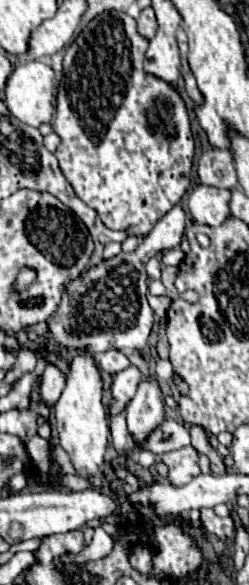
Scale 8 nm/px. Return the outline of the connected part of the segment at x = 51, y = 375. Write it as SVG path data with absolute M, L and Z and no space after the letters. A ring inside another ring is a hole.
M48 362L46 370L44 370L44 382L40 386L40 394L48 406L54 406L56 400L60 398L60 394L64 390L64 380L66 380L64 372L56 364Z

